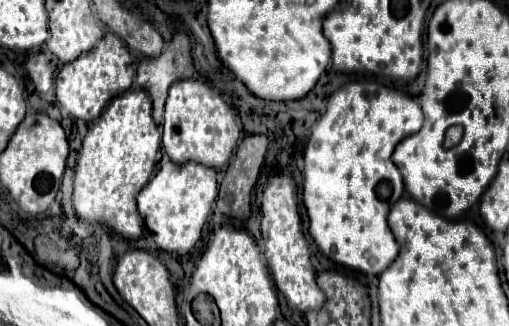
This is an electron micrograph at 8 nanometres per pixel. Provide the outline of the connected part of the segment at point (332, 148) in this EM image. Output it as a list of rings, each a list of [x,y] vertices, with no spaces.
[[[364,80],[364,82],[352,82],[352,84],[346,84],[342,86],[338,92],[334,92],[326,104],[326,114],[312,126],[312,134],[310,134],[310,140],[306,144],[306,150],[304,150],[304,186],[302,186],[302,200],[304,200],[304,206],[306,206],[306,212],[308,212],[308,218],[310,218],[310,226],[308,226],[308,232],[310,236],[314,238],[314,242],[318,244],[320,252],[334,260],[336,264],[342,264],[342,266],[348,266],[348,268],[354,268],[354,270],[360,270],[364,274],[382,274],[390,262],[394,262],[396,254],[398,254],[398,242],[396,238],[392,236],[390,228],[388,228],[388,212],[390,212],[390,206],[402,198],[404,194],[404,182],[402,182],[402,174],[400,170],[396,168],[396,164],[392,162],[392,152],[394,148],[398,146],[398,142],[404,140],[404,136],[410,136],[414,132],[418,132],[422,128],[422,110],[418,106],[418,102],[408,96],[408,94],[402,94],[398,90],[392,90],[392,88],[386,88],[378,82],[370,82],[370,80]]]

